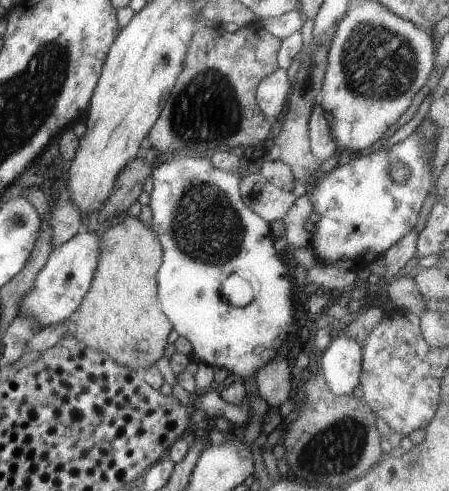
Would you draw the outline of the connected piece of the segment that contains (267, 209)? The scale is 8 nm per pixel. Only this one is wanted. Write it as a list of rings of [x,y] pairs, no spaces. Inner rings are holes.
[[[261,173],[242,175],[240,193],[244,203],[268,223],[282,219],[296,201],[292,192],[271,184]]]

